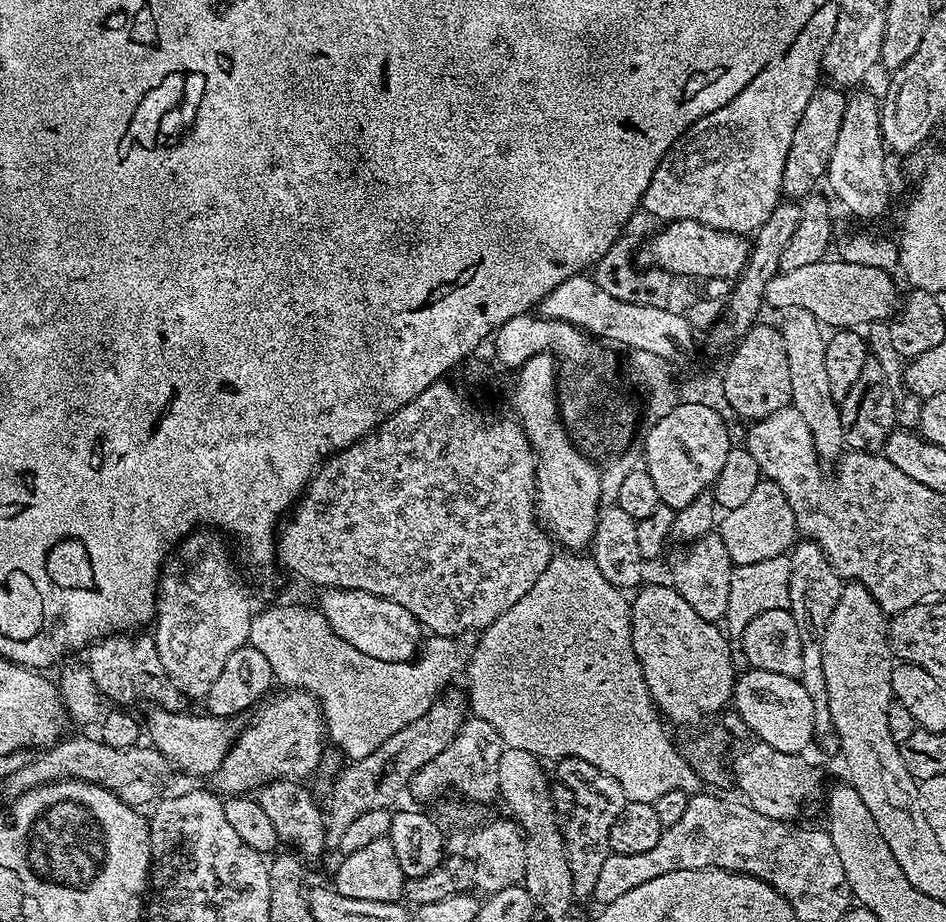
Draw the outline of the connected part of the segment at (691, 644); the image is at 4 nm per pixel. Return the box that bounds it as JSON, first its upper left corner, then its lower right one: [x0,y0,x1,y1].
[631,583,738,724]

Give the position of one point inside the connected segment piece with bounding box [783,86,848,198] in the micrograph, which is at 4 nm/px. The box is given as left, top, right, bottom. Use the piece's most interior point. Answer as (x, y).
(814, 141)

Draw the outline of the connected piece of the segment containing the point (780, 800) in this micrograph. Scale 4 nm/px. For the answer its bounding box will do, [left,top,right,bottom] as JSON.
[735,742,820,821]

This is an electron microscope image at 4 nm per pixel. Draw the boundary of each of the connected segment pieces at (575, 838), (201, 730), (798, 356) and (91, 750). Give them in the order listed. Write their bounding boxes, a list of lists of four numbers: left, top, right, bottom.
[[555,756,626,899],[146,706,242,777],[782,310,845,462],[2,736,162,810]]

